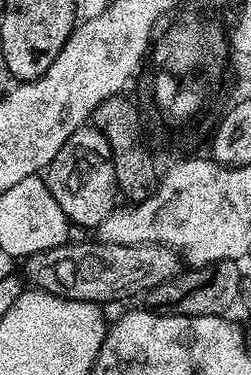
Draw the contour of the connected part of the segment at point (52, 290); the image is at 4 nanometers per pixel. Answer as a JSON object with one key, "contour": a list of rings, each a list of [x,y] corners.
{"contour":[[[67,242],[21,261],[21,275],[39,292],[69,300],[83,300],[109,306],[113,300],[144,294],[149,288],[168,282],[183,271],[184,261],[176,248],[163,244],[74,244]]]}

